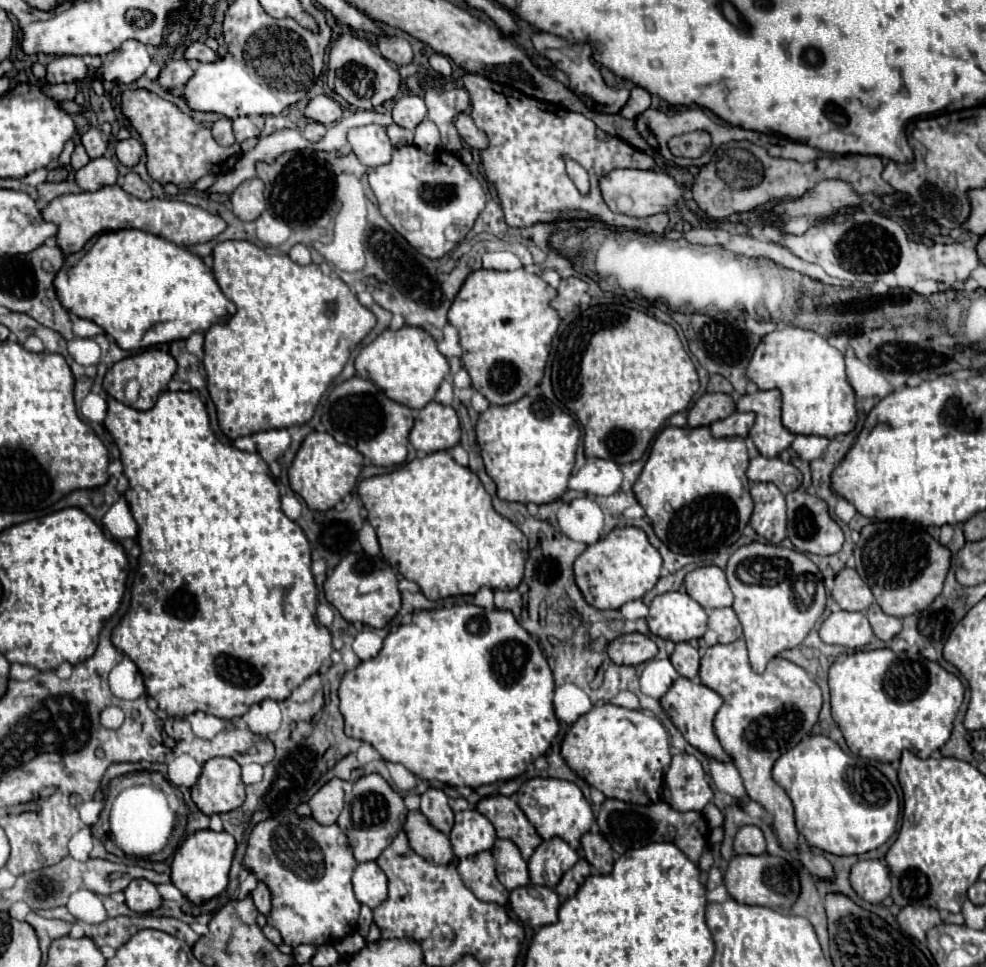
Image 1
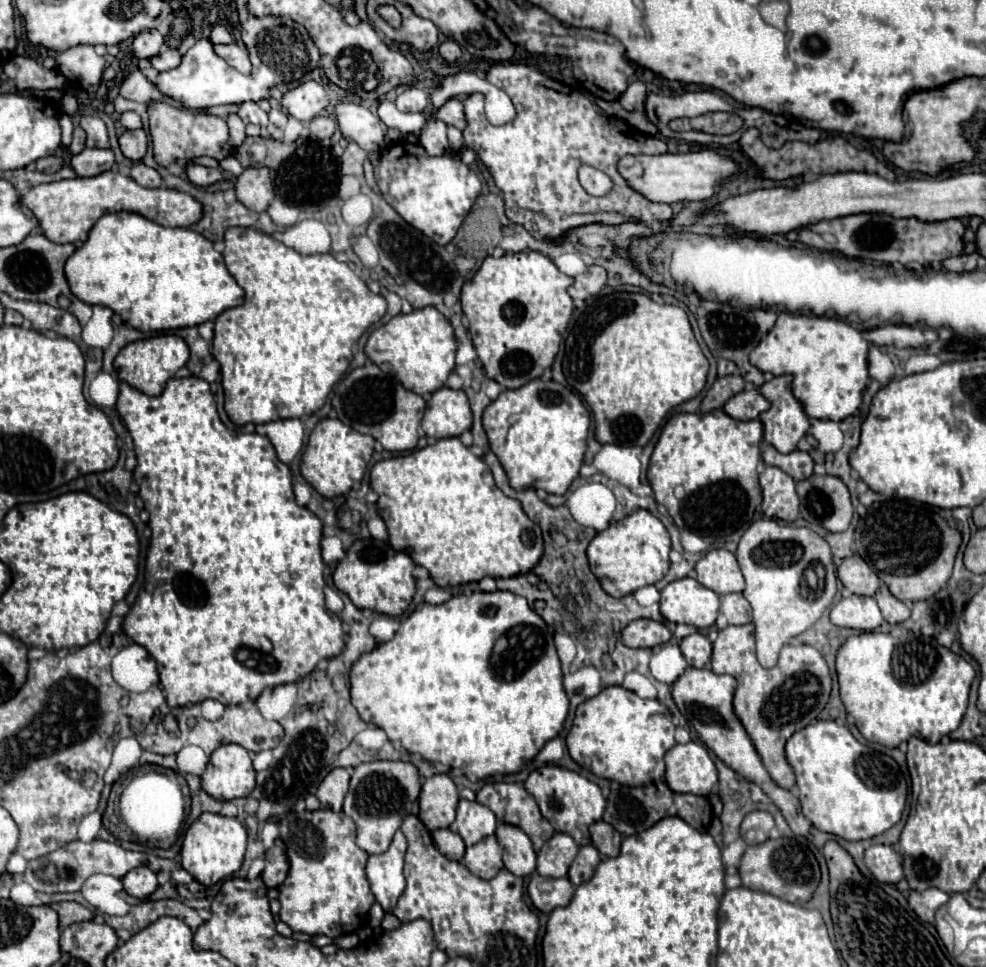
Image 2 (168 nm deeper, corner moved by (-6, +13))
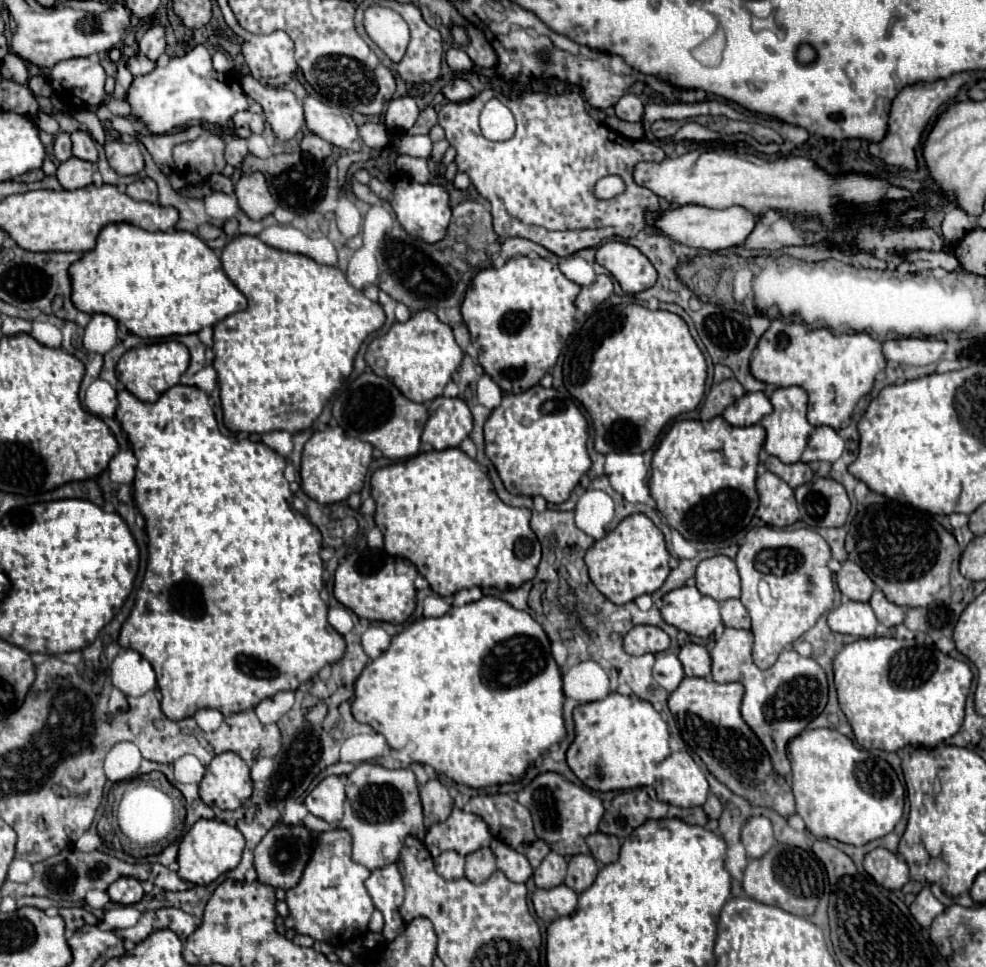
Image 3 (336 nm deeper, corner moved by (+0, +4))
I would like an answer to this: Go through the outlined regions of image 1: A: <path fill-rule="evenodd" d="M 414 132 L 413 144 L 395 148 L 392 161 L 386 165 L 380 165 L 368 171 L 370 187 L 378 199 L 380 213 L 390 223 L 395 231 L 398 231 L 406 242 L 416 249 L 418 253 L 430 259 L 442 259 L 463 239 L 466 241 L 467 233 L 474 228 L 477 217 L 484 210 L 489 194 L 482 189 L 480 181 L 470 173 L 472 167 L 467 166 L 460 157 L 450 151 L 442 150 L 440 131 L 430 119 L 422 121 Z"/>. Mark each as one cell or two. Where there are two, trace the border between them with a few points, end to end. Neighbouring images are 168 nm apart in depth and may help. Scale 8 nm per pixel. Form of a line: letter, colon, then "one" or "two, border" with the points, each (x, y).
A: two, border (413, 144), (429, 152), (439, 149)

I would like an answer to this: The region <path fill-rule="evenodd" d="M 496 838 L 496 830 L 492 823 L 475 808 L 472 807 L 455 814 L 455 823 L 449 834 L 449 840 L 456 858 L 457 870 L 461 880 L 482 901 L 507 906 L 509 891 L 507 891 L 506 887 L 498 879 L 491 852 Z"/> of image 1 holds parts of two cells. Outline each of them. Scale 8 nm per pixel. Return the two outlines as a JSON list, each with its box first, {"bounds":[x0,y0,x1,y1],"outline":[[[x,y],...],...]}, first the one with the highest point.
[{"bounds":[449,808,496,860],"outline":[[[475,808],[455,814],[449,840],[456,860],[492,850],[496,838],[492,823]]]},{"bounds":[456,850,509,906],"outline":[[[491,850],[456,860],[456,862],[461,880],[477,898],[507,906],[509,891],[498,879]]]}]

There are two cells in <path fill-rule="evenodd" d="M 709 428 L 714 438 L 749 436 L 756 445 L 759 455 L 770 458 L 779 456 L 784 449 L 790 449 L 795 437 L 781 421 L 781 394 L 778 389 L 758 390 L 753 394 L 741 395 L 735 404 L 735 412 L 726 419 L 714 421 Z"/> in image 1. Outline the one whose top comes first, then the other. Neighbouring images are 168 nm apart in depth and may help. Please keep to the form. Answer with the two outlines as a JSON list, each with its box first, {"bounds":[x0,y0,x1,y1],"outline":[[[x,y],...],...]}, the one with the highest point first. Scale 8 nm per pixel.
[{"bounds":[735,389,795,457],"outline":[[[778,389],[741,395],[735,404],[735,412],[755,413],[749,437],[759,455],[777,457],[784,449],[791,448],[795,434],[788,431],[781,421],[781,394]]]},{"bounds":[709,412,755,438],"outline":[[[734,412],[726,419],[714,421],[709,425],[712,437],[726,438],[726,437],[742,437],[749,436],[752,424],[755,422],[755,413],[751,412]]]}]

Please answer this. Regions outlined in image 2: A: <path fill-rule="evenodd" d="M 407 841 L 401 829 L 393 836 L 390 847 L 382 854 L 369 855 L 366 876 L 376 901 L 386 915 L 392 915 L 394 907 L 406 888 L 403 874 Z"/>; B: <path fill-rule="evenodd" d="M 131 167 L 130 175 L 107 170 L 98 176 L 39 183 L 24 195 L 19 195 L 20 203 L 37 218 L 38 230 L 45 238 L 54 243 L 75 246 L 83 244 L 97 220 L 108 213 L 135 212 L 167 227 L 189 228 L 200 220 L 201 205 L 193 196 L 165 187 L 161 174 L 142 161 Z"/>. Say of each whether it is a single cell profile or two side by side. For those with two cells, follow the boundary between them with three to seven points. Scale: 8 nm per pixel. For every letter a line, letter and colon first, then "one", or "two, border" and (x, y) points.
A: one
B: two, border (128, 176), (146, 187), (163, 186)

